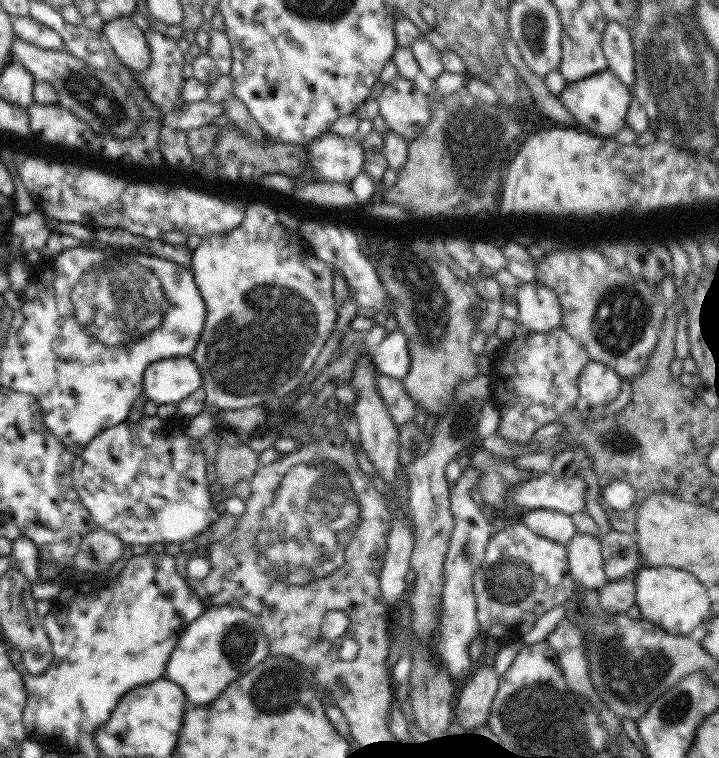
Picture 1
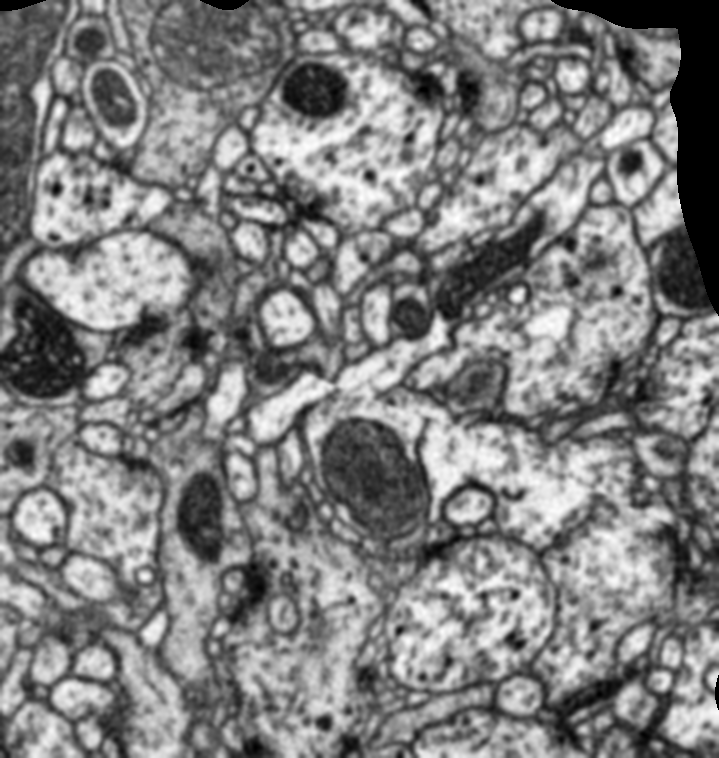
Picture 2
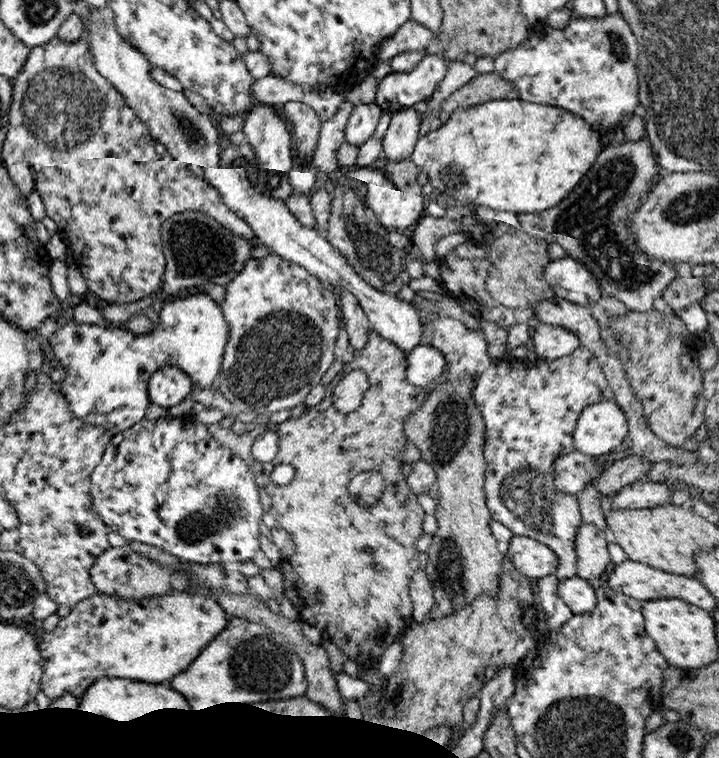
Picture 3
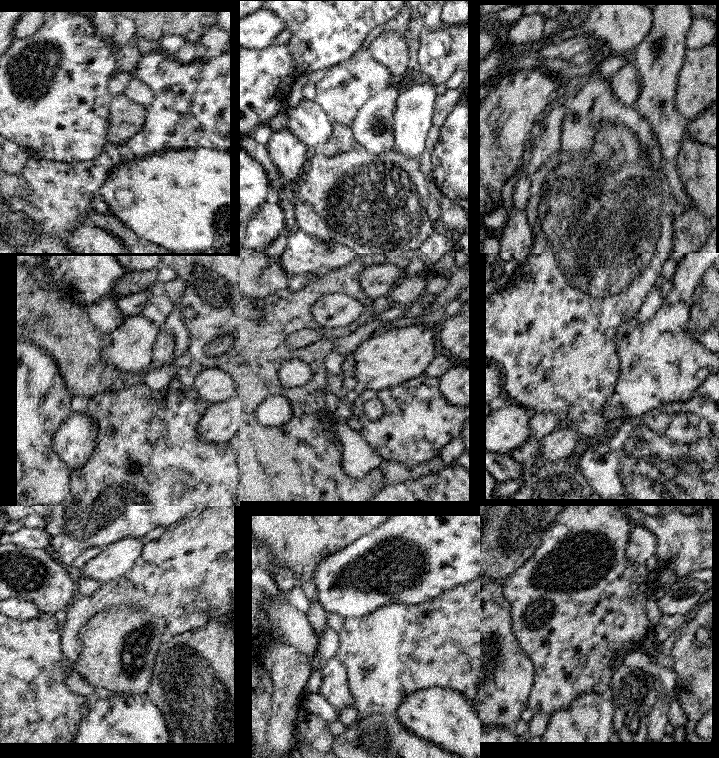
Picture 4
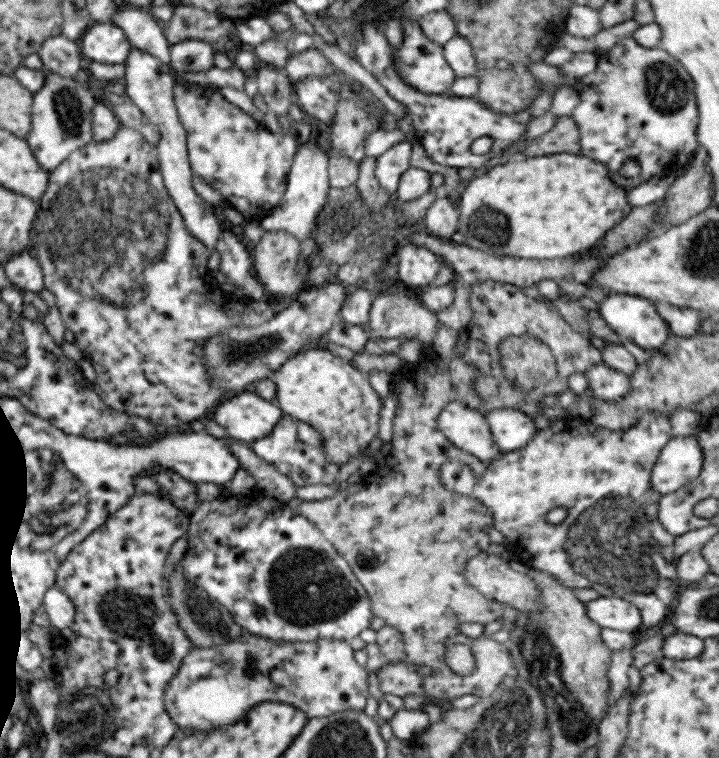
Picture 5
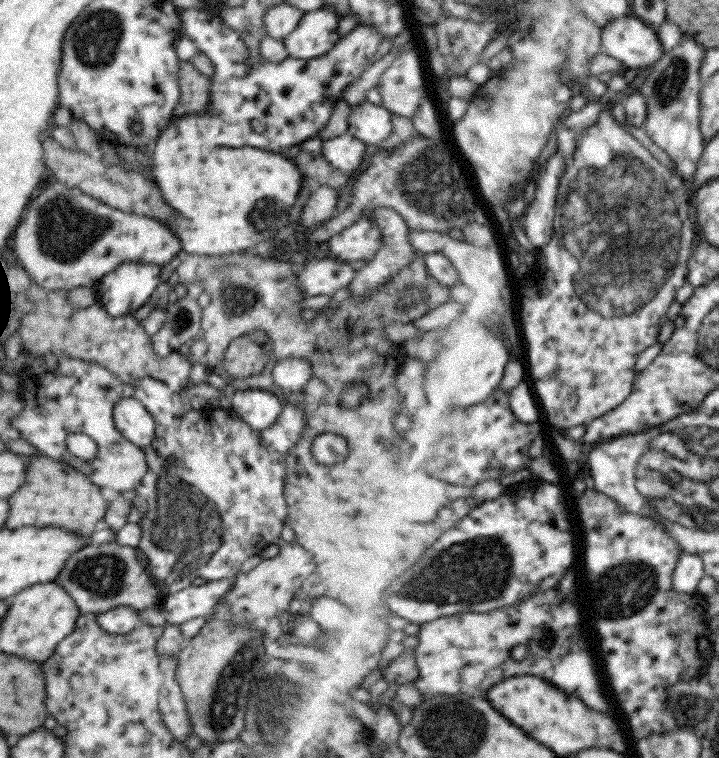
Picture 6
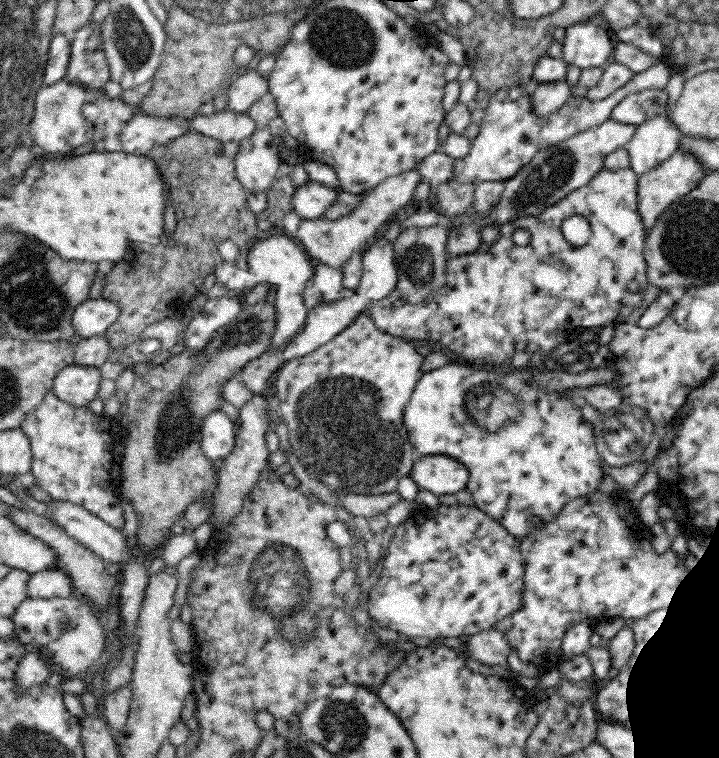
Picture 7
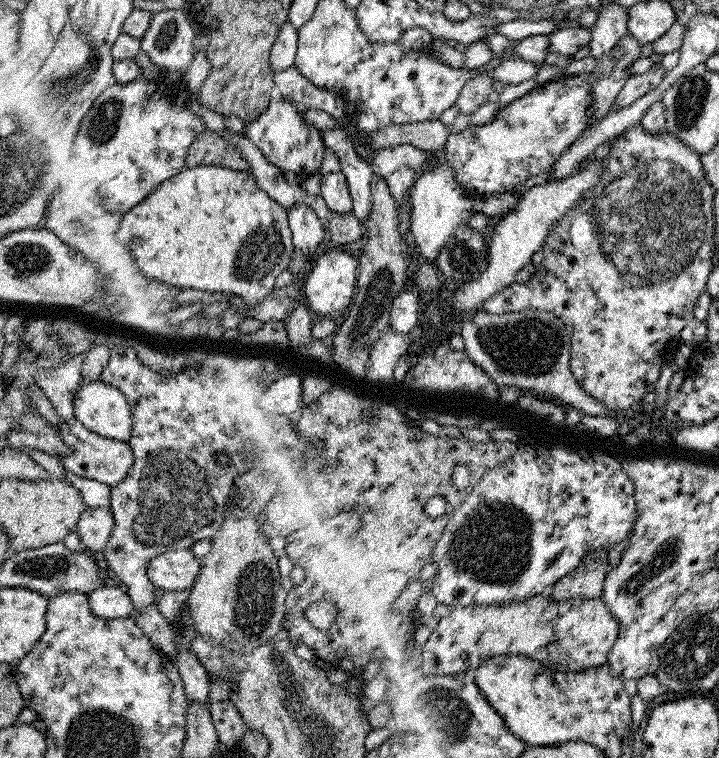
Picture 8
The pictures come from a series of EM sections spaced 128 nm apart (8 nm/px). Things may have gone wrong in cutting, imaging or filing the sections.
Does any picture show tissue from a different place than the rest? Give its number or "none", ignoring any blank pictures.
none

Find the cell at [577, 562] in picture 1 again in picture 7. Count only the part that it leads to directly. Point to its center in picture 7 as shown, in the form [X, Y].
[13, 588]

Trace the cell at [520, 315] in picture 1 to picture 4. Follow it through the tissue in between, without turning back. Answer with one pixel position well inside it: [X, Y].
[131, 348]

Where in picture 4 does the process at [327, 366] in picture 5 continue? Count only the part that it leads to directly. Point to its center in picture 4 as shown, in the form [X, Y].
[388, 359]

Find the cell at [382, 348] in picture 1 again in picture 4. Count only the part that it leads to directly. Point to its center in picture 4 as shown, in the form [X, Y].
[216, 387]

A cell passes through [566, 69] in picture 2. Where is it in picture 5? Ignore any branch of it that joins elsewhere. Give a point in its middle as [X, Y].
[104, 43]

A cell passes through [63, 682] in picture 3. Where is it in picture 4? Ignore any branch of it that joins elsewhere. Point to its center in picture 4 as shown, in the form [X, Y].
[442, 716]

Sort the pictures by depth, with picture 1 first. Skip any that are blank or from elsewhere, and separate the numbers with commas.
1, 7, 2, 3, 8, 5, 6, 4

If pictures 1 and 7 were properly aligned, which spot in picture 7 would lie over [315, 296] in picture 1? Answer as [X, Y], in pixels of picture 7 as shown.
[300, 389]

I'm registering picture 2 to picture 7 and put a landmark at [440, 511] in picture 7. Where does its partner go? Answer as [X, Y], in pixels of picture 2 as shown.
[464, 549]

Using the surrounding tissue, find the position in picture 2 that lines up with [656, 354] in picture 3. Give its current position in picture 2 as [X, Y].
[0, 441]

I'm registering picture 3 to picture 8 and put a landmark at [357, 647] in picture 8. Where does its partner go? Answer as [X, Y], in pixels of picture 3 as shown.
[349, 620]

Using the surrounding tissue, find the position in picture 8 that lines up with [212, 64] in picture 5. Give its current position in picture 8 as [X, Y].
[545, 51]

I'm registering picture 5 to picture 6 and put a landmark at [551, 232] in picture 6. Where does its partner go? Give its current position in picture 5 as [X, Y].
[186, 246]

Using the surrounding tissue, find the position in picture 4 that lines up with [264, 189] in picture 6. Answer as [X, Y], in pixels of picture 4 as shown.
[219, 193]

